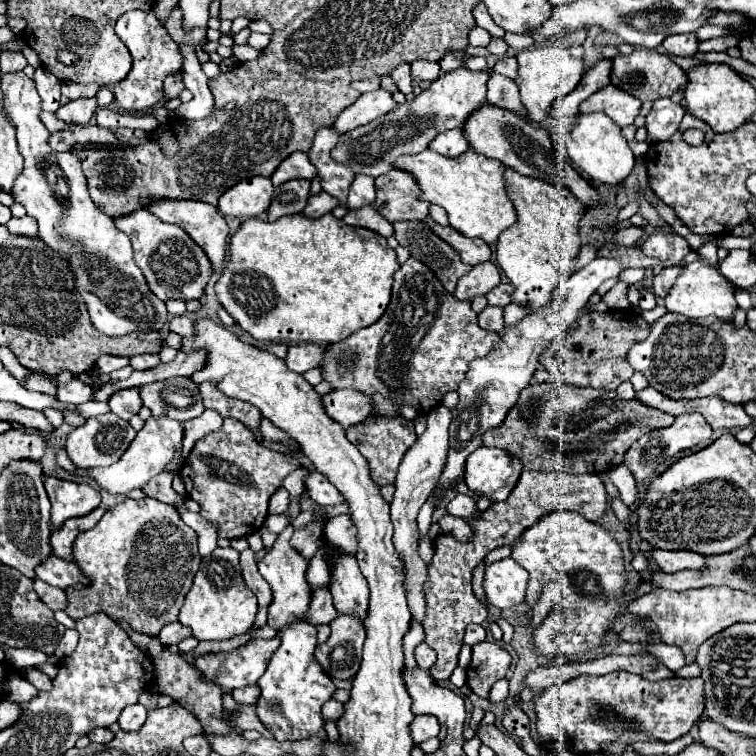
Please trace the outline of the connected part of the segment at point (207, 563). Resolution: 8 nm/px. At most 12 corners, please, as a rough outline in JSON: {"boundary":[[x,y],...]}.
{"boundary":[[240,553],[204,557],[180,623],[204,639],[248,633],[258,613]]}

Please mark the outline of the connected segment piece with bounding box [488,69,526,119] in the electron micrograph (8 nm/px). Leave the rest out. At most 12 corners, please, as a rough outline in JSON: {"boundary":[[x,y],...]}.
{"boundary":[[488,69],[488,103],[526,119],[512,79]]}

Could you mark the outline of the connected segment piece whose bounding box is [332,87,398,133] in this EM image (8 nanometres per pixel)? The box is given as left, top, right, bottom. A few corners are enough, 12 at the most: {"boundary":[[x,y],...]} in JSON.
{"boundary":[[378,87],[342,111],[332,127],[346,133],[390,113],[394,93]]}

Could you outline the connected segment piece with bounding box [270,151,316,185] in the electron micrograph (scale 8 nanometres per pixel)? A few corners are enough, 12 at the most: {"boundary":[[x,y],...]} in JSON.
{"boundary":[[302,151],[292,153],[274,171],[272,185],[312,179],[316,169]]}

